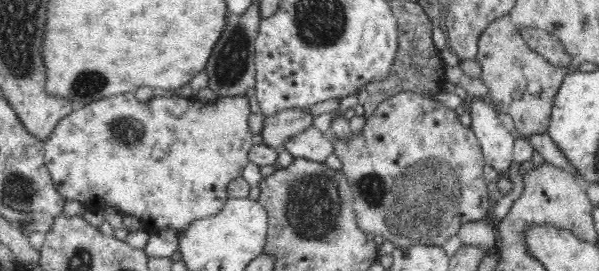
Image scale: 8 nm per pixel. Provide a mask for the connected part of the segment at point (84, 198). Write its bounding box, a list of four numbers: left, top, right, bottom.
[44,93,253,231]

